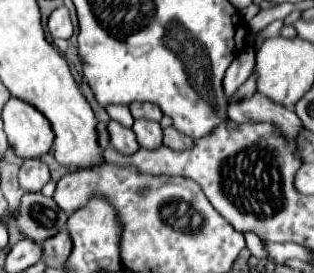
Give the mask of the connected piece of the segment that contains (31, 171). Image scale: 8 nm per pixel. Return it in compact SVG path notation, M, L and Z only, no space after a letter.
M25 160L19 168L19 188L25 192L39 192L49 180L49 168L41 160Z

